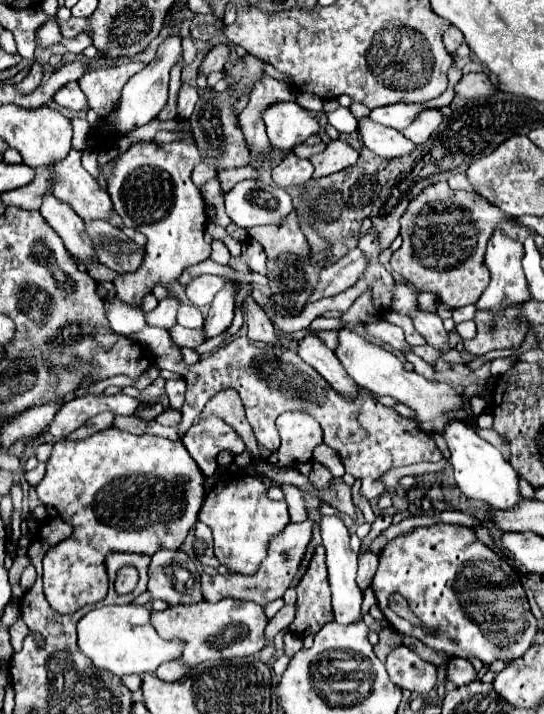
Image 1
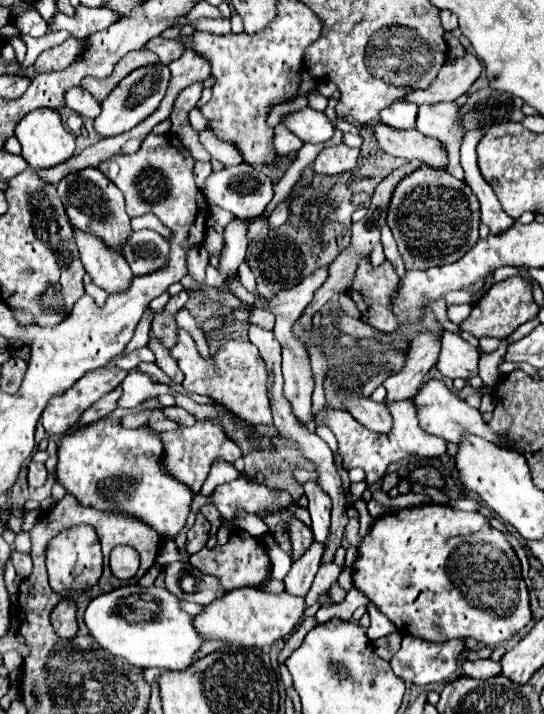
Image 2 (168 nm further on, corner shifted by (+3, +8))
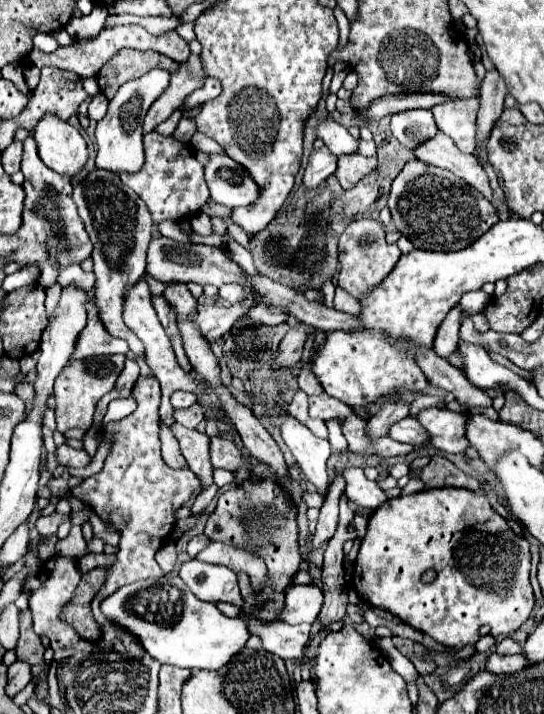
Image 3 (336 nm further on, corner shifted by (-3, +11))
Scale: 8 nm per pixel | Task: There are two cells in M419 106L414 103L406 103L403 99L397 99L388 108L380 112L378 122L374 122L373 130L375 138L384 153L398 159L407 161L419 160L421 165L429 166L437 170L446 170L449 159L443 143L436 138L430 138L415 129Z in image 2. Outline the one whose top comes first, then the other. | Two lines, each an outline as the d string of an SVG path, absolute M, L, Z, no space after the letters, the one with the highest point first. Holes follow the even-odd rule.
M397 99L380 112L378 122L397 131L409 131L415 129L418 109L419 106L414 103L406 103L403 99Z
M374 122L375 138L384 153L407 161L419 160L421 165L446 170L449 159L443 143L416 129L397 131L381 122Z

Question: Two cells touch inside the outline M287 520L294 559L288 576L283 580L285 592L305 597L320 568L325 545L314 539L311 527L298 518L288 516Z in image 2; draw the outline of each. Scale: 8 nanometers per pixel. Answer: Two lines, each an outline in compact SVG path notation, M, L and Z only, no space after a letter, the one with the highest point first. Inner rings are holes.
M288 516L288 531L290 539L292 540L292 551L294 552L293 561L298 560L305 550L308 550L309 545L312 545L314 536L311 527L308 527L304 522L298 518Z
M314 539L308 550L298 560L293 561L288 576L284 578L285 592L305 597L313 584L320 568L325 545Z

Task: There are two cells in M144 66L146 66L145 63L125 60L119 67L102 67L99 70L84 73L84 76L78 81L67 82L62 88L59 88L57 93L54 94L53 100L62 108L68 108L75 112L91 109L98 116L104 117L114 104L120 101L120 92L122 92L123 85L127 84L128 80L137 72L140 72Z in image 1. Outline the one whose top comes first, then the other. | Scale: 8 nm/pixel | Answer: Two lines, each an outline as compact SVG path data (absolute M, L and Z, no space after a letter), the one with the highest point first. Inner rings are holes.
M125 60L119 67L102 67L84 73L78 83L87 98L89 109L100 117L106 116L114 104L120 101L123 85L144 66L145 63Z
M78 81L67 82L62 88L59 88L57 93L54 94L53 100L62 108L68 108L75 112L89 109L87 98L83 94Z

